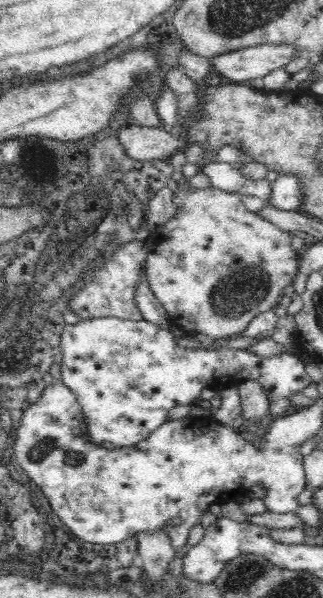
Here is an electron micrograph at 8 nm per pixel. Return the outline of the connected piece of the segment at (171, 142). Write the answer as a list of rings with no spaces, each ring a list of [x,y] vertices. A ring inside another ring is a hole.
[[[130,115],[126,119],[126,126],[119,131],[118,139],[124,146],[123,153],[142,163],[153,159],[165,160],[188,146],[182,134],[176,137],[170,128],[136,125]]]

